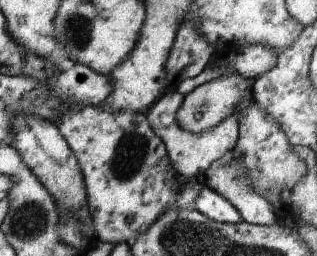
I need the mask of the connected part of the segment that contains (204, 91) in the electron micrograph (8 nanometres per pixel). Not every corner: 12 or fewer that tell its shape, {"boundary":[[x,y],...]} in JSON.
{"boundary":[[230,75],[200,85],[177,110],[197,135],[251,98],[252,80]]}

